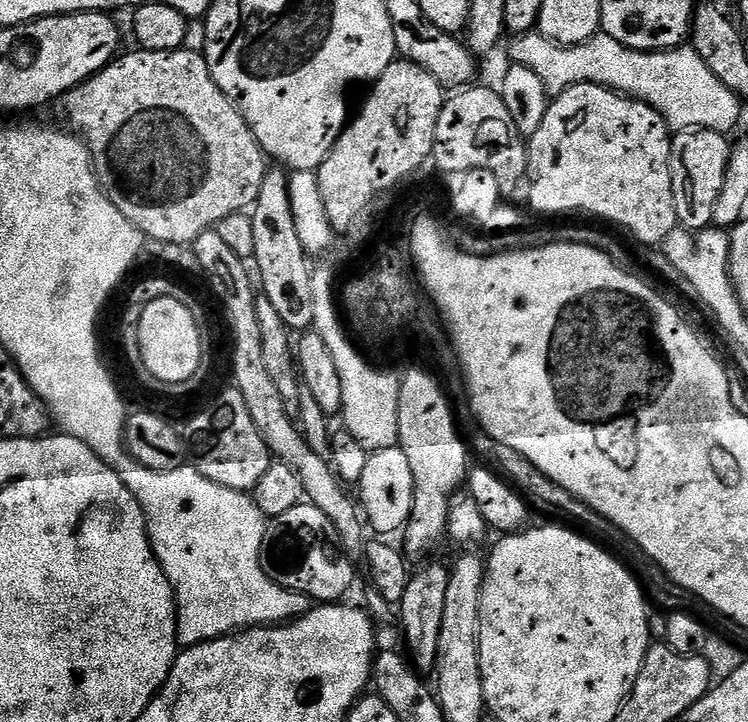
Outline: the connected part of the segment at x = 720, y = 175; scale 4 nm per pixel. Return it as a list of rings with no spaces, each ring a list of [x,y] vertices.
[[[680,130],[672,138],[672,189],[674,210],[681,229],[701,230],[712,224],[718,194],[726,178],[727,162],[732,153],[729,137],[723,132]]]

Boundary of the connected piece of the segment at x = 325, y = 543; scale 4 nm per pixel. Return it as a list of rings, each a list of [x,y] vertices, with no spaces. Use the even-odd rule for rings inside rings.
[[[301,502],[294,510],[275,517],[267,525],[260,561],[264,572],[286,590],[306,595],[312,602],[340,602],[356,580],[357,565],[340,544],[334,522],[318,506]]]

